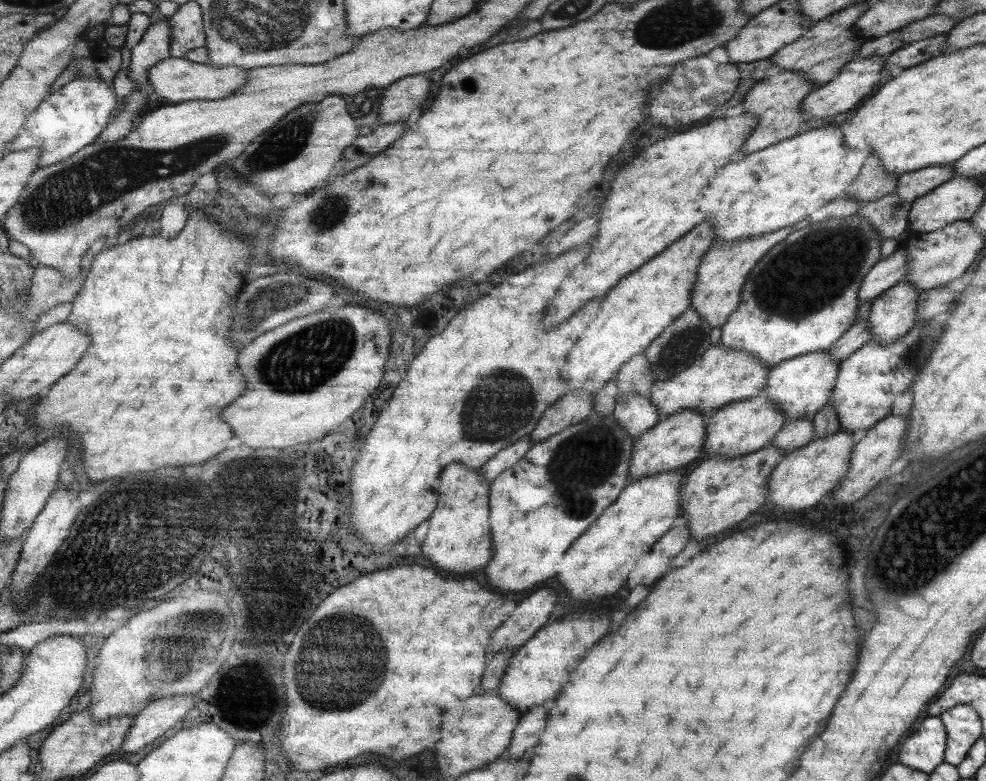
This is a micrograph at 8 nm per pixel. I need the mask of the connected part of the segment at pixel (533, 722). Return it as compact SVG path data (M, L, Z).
M535 706L523 713L523 718L520 718L519 726L515 730L515 738L512 739L511 746L504 757L510 760L520 760L522 756L526 756L532 748L540 742L540 734L546 728L546 714L548 714L548 707Z

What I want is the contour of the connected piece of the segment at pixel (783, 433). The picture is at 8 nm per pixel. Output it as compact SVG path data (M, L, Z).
M812 419L787 420L783 430L780 430L768 445L780 448L780 452L784 452L786 455L798 447L809 444L813 440L814 434L815 425Z

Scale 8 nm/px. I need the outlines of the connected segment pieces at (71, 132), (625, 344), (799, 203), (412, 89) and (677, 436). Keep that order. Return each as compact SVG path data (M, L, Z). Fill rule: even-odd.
M102 77L100 81L95 78L78 78L61 92L50 95L39 111L28 119L19 139L11 144L11 148L7 148L8 155L38 148L44 154L44 158L40 159L40 169L64 162L84 151L84 148L99 142L99 137L107 130L110 124L108 120L116 108L116 90L106 84Z
M700 224L696 232L688 232L684 240L676 240L668 252L657 255L656 260L644 264L625 276L606 294L600 313L596 315L578 343L566 357L566 376L571 390L596 392L606 382L615 380L619 368L636 354L644 352L650 343L660 336L673 320L692 306L696 279L704 255L711 250L714 230L710 224Z
M829 124L826 127L823 126L806 131L805 134L797 135L791 140L784 140L782 143L774 144L772 147L763 148L758 152L744 155L744 160L736 160L736 164L728 164L728 168L722 167L720 176L716 176L716 182L712 184L712 192L708 192L708 196L706 196L708 222L716 224L716 232L720 232L720 236L718 236L718 240L716 240L714 246L728 244L728 242L734 242L734 240L746 240L748 238L754 238L754 236L767 235L768 232L774 232L788 226L802 225L814 212L823 208L825 204L831 203L832 200L842 197L843 194L847 192L852 182L855 182L858 168L860 168L860 166L864 164L864 160L866 160L866 150L870 150L868 156L872 156L872 148L870 148L870 146L866 146L864 150L860 150L860 148L844 148L844 146L842 146L842 138L844 138L844 134L842 134L838 128L832 128L832 124Z
M428 74L398 80L382 92L384 96L378 98L380 115L377 119L382 125L407 121L412 110L424 106L428 86Z
M696 408L660 418L654 428L642 433L635 442L630 482L660 474L660 472L670 472L686 467L688 462L692 462L700 456L706 440L707 416L702 412L696 412Z

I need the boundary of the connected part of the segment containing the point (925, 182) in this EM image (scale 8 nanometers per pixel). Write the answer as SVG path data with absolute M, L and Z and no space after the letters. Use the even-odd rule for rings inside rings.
M954 163L936 164L922 170L906 172L898 177L895 194L902 200L913 203L915 199L926 196L934 188L948 182L954 176Z

